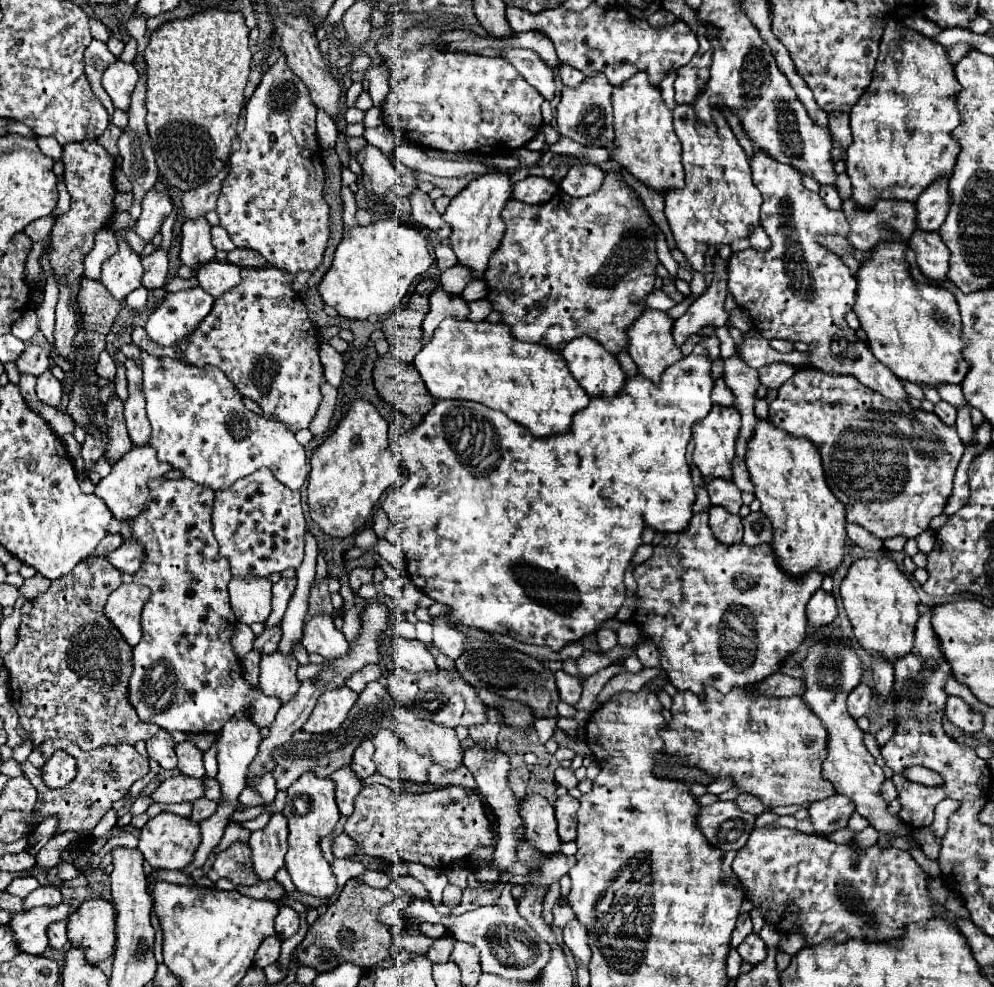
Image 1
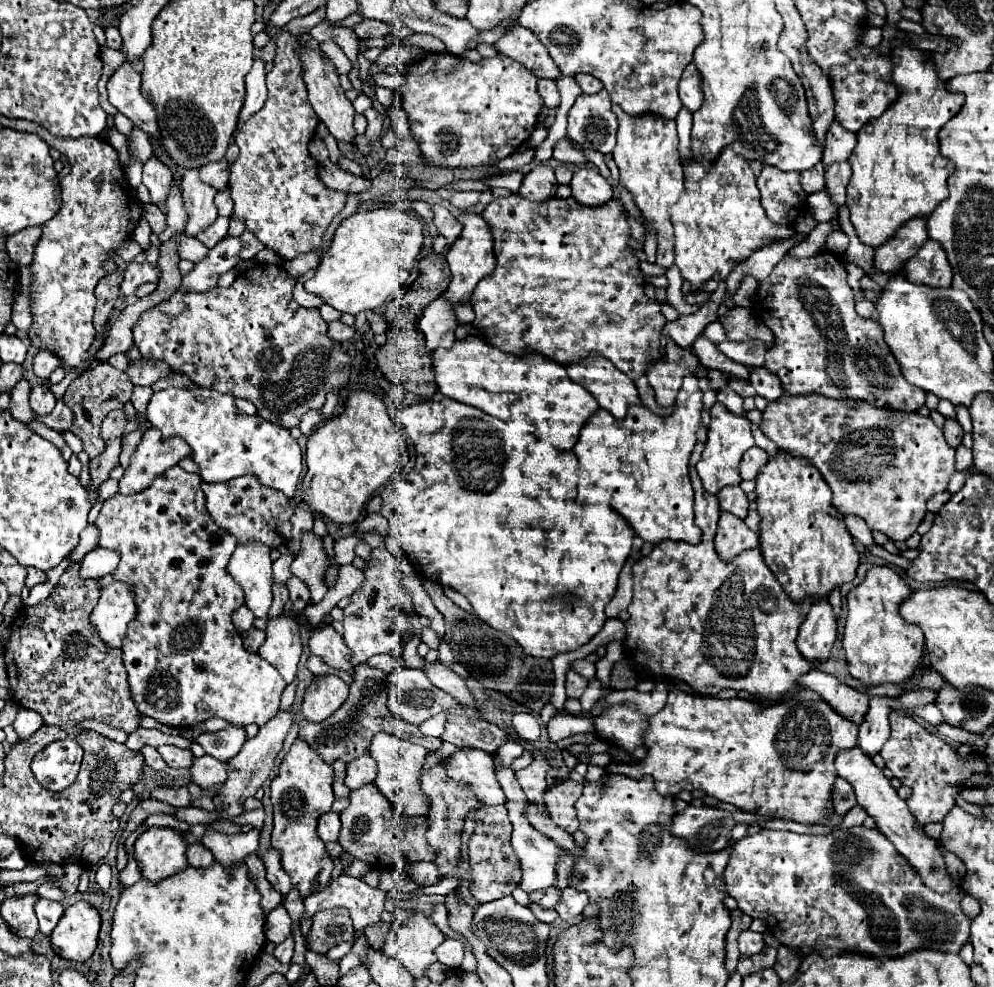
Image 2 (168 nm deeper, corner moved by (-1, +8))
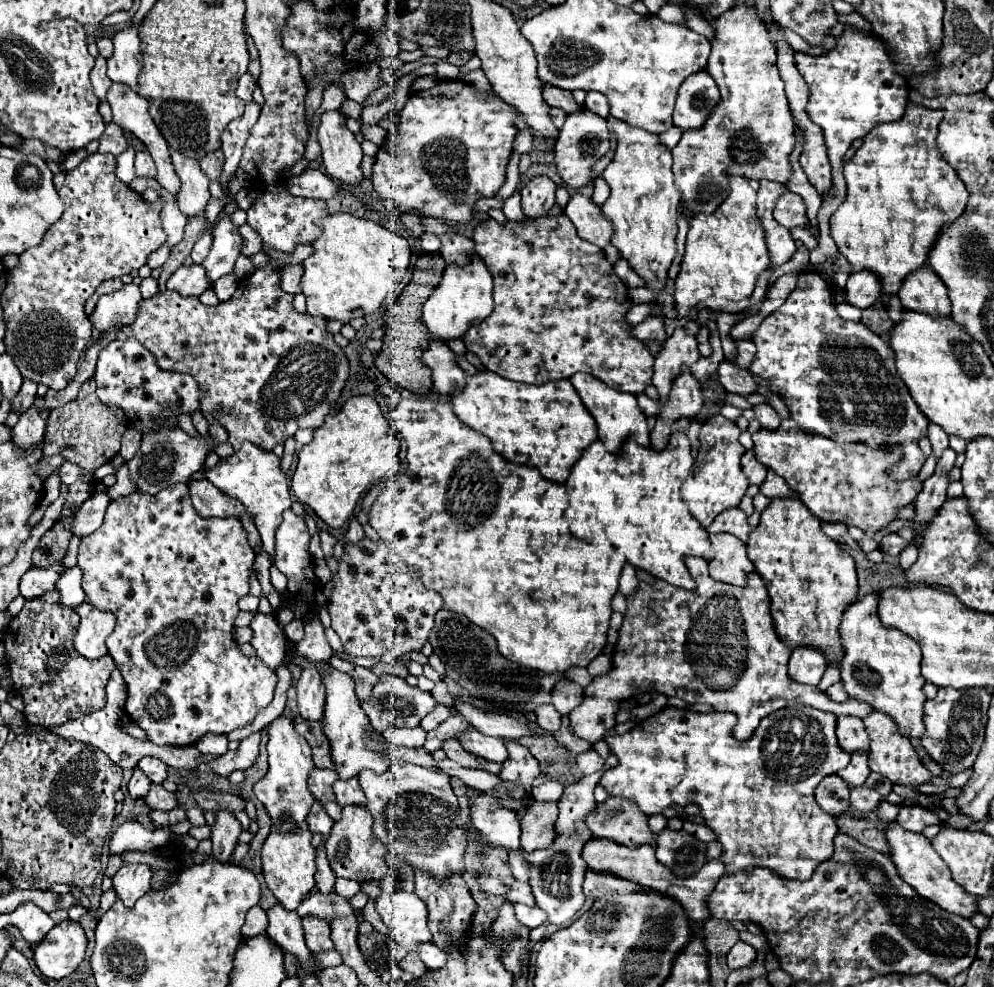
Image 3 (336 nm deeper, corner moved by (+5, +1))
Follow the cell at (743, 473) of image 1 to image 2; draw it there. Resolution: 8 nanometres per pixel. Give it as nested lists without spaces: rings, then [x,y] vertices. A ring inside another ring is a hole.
[[[751,447],[749,451],[745,451],[743,459],[741,459],[741,477],[743,479],[757,479],[761,467],[769,461],[769,455],[759,449],[759,447]]]

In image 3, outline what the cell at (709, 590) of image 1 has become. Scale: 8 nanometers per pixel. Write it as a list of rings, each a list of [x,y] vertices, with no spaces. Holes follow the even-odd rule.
[[[685,558],[685,566],[697,584],[695,590],[677,588],[665,580],[655,578],[653,584],[639,582],[637,590],[627,596],[627,612],[623,614],[623,626],[615,644],[613,668],[609,674],[593,678],[593,682],[585,688],[583,702],[569,714],[571,728],[579,738],[591,744],[603,740],[605,734],[617,724],[615,712],[619,710],[619,700],[633,698],[637,690],[677,696],[689,704],[711,704],[719,712],[733,712],[739,718],[737,726],[733,728],[733,736],[737,740],[749,738],[761,718],[785,706],[803,704],[833,712],[837,716],[849,714],[859,718],[867,718],[871,712],[875,712],[875,708],[867,702],[857,702],[853,698],[837,704],[829,700],[827,694],[817,686],[805,686],[789,678],[787,660],[791,656],[791,648],[785,646],[775,630],[771,618],[771,598],[763,580],[755,572],[749,574],[745,586],[729,586],[709,576],[705,558]]]

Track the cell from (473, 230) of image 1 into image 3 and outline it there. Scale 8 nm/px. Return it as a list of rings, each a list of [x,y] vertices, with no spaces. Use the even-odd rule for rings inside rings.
[[[473,256],[465,266],[449,264],[445,268],[441,282],[423,306],[423,322],[427,324],[433,338],[461,338],[471,324],[485,320],[491,314],[493,306],[493,278],[485,262],[479,256]]]

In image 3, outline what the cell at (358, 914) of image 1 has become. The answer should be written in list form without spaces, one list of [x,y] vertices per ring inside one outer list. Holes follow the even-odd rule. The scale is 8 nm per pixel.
[[[309,916],[309,918],[303,918],[303,930],[305,930],[307,948],[309,948],[313,954],[333,950],[333,940],[331,940],[331,926],[329,926],[329,922]]]

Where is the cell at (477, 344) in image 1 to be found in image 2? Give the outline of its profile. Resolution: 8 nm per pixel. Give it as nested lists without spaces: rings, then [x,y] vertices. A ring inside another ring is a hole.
[[[467,337],[455,341],[451,349],[437,349],[431,359],[435,363],[437,387],[445,397],[517,426],[518,437],[519,432],[522,437],[534,436],[537,447],[532,455],[543,455],[545,451],[557,455],[573,449],[583,423],[599,409],[595,397],[587,395],[577,383],[571,383],[561,365],[535,353],[517,357],[491,347],[485,339]]]

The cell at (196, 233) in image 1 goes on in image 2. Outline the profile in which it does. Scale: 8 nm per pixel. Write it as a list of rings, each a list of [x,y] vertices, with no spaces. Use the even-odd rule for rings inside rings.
[[[199,169],[183,171],[181,189],[183,189],[185,207],[189,211],[189,223],[185,227],[185,235],[195,237],[201,229],[209,227],[217,217],[217,207],[213,203],[217,189],[199,179]]]

